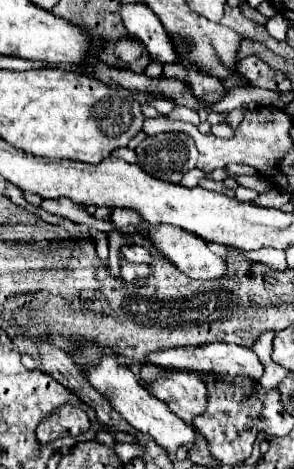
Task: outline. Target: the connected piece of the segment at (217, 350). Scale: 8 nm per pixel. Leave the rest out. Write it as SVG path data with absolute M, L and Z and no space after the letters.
M206 343L206 345L184 345L184 347L174 347L174 349L162 349L148 353L144 359L134 361L128 357L118 357L122 367L132 367L132 365L154 365L162 369L176 369L176 371L206 371L206 373L216 373L216 375L242 375L250 377L252 381L258 381L264 373L262 363L258 357L248 349L232 343Z

